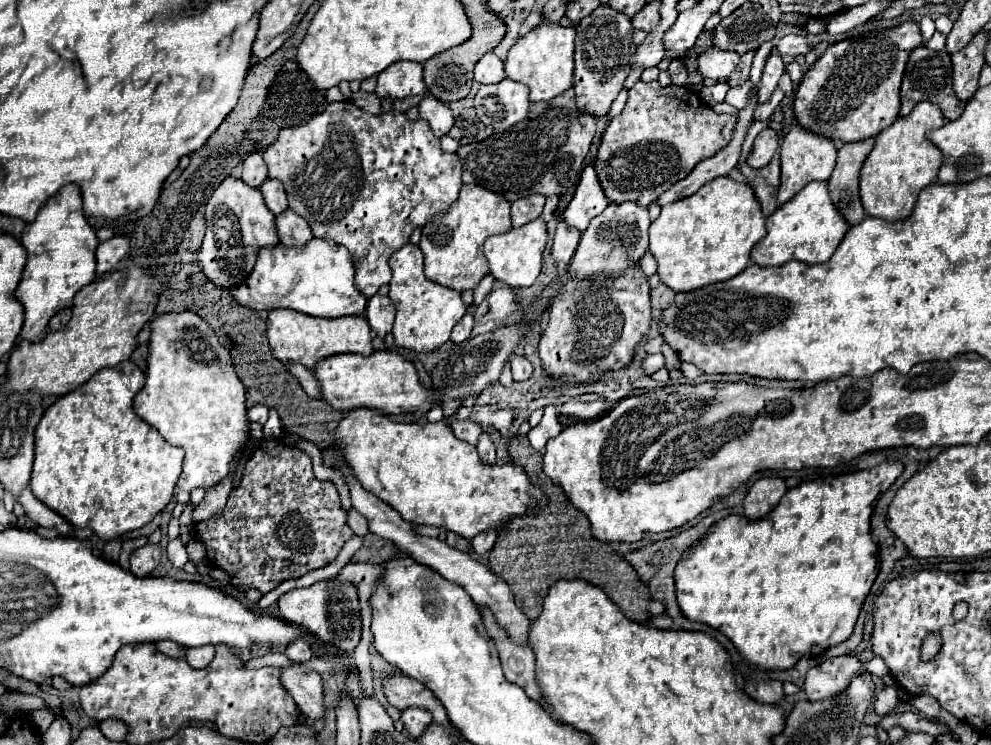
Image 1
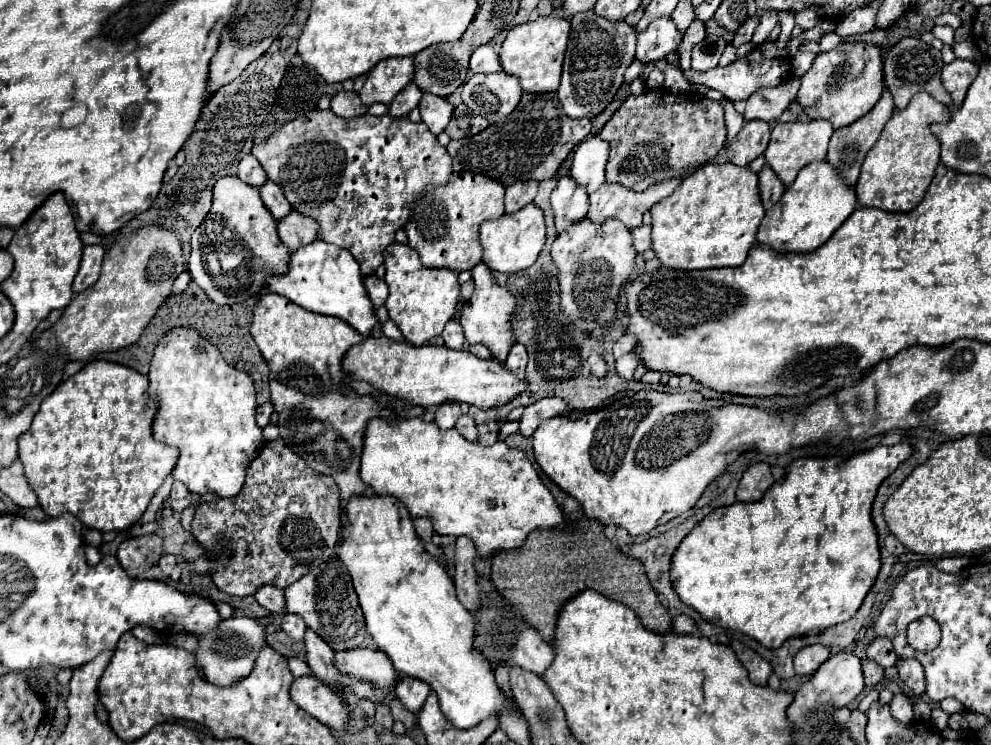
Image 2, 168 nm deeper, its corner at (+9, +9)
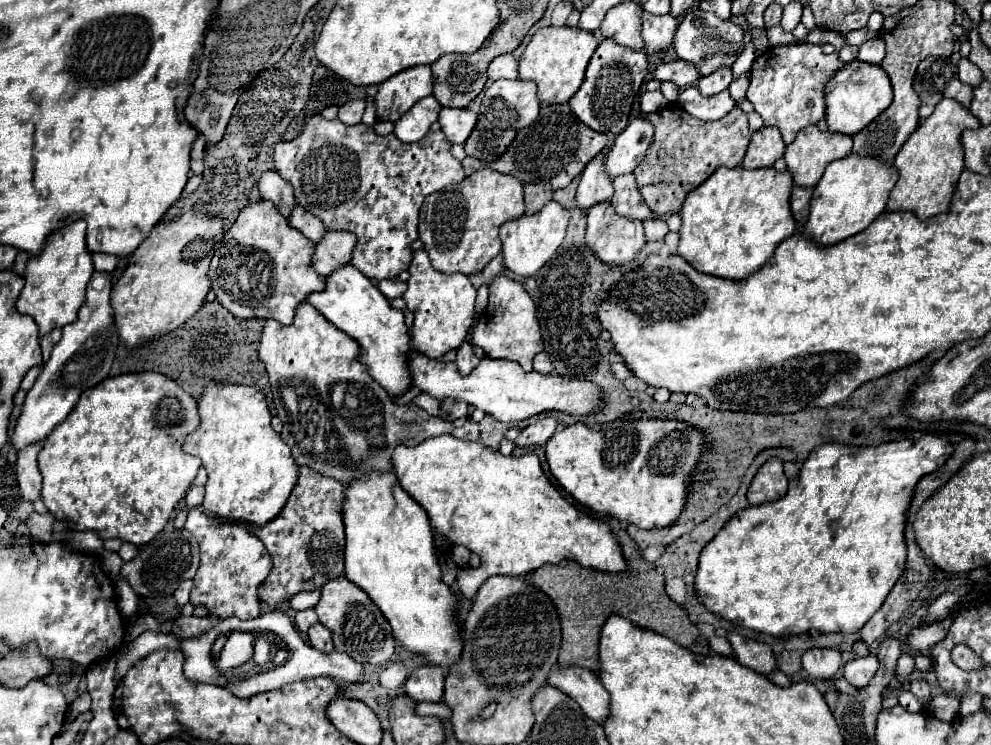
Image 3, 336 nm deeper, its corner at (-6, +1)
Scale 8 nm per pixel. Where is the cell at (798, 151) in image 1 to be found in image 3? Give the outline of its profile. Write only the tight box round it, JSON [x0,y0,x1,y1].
[784,125,852,187]

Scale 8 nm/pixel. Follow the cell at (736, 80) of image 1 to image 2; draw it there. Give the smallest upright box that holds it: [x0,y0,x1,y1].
[733,17,757,47]

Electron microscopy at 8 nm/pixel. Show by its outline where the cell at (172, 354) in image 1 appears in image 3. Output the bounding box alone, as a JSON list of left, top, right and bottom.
[184,383,298,525]

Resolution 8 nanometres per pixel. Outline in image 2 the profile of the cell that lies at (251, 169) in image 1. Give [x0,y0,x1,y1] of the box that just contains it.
[237,155,267,187]

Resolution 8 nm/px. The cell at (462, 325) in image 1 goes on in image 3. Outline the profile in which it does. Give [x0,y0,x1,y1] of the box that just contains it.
[456,341,478,375]

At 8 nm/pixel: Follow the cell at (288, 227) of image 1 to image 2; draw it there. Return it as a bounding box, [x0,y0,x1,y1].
[279,211,319,251]

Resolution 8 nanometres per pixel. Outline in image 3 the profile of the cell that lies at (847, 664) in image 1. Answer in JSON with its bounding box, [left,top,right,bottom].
[802,649,842,681]

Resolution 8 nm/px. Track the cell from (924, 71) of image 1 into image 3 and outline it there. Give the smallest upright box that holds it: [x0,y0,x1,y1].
[914,57,972,119]

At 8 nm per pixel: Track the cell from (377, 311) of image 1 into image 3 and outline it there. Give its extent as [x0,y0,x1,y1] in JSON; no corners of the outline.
[376,279,406,299]

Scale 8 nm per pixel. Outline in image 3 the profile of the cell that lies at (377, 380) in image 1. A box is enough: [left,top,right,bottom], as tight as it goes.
[408,351,602,423]

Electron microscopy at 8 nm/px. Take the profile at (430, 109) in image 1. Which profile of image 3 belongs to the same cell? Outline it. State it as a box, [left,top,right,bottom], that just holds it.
[438,107,478,143]

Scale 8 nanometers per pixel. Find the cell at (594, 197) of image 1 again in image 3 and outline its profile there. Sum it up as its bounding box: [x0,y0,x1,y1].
[604,117,654,181]

